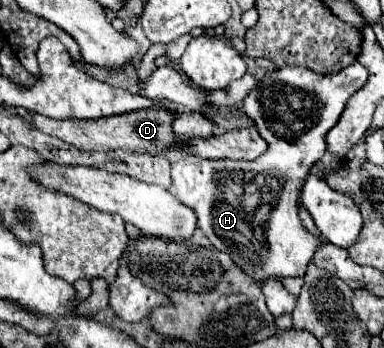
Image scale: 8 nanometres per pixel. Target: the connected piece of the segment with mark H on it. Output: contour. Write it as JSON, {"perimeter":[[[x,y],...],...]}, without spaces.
{"perimeter":[[[354,60],[350,66],[336,74],[316,74],[304,66],[284,66],[262,78],[258,78],[256,86],[242,100],[244,112],[256,122],[258,130],[270,130],[270,148],[268,154],[260,156],[254,162],[238,162],[238,160],[204,160],[198,156],[184,156],[172,162],[172,180],[176,188],[176,196],[180,202],[192,206],[198,214],[198,226],[212,242],[212,246],[220,252],[228,252],[232,262],[242,268],[250,278],[258,284],[268,280],[282,280],[288,276],[302,276],[306,272],[306,264],[312,260],[314,252],[320,248],[320,238],[310,234],[298,216],[300,192],[306,176],[312,166],[326,152],[326,134],[336,126],[340,114],[346,108],[356,90],[360,90],[368,80],[368,70]]]}

